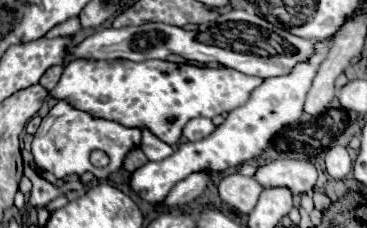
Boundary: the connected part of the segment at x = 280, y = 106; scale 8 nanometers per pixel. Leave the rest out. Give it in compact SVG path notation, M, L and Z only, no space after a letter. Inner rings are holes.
M330 40L316 42L314 48L316 48L314 56L306 64L298 64L294 68L294 72L290 72L290 76L278 76L278 78L264 80L252 92L248 102L242 104L240 108L234 108L226 116L224 124L220 124L210 136L206 136L206 140L184 142L174 150L172 156L168 156L160 162L146 162L144 166L140 166L130 178L132 190L138 192L142 200L158 204L158 202L164 202L164 198L170 194L170 190L178 182L182 182L184 178L188 178L194 172L206 172L206 174L216 176L228 168L238 168L254 158L258 158L268 148L268 144L272 142L272 138L276 134L280 134L284 128L296 126L300 122L306 92L310 90L312 78L330 48Z

